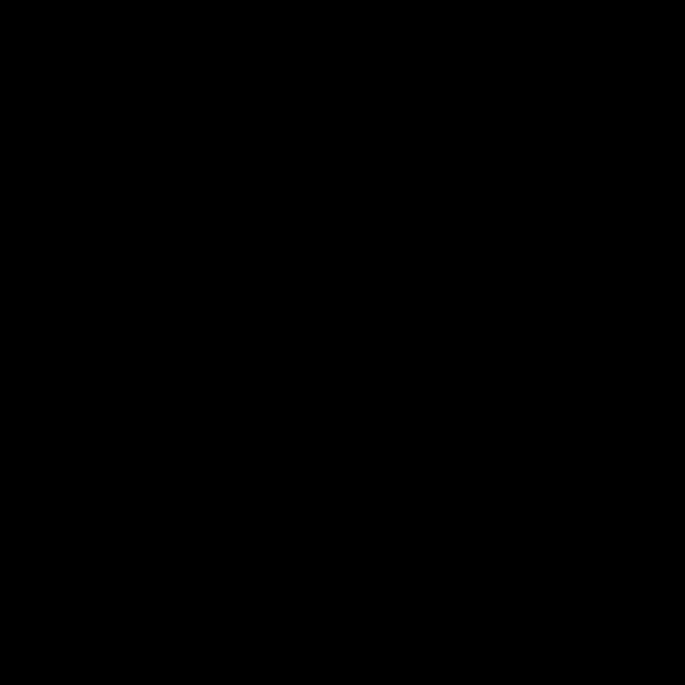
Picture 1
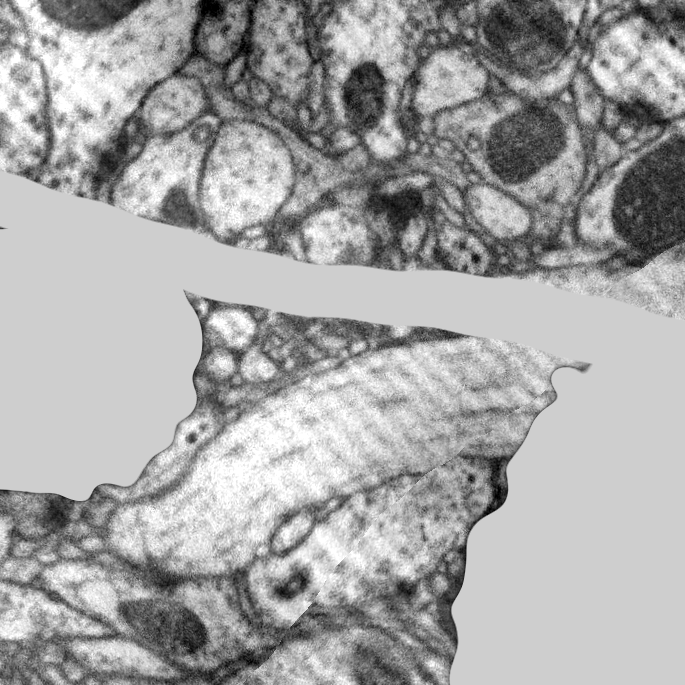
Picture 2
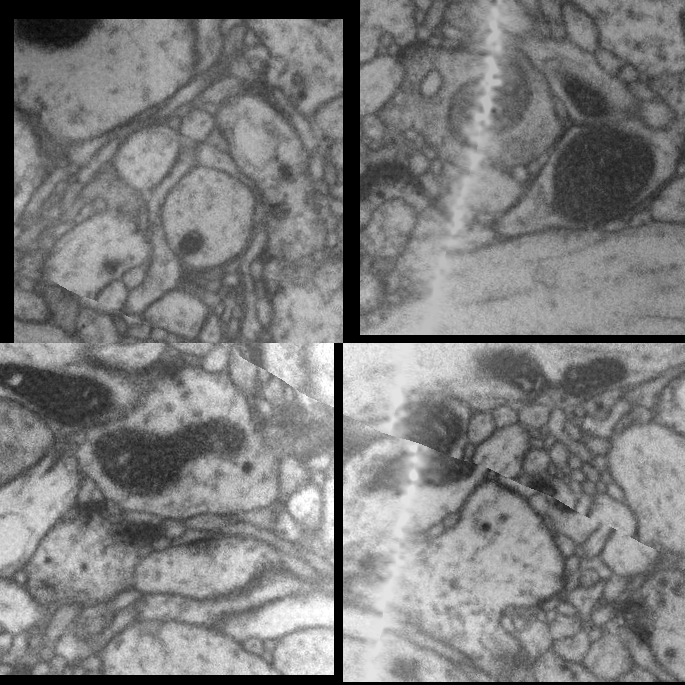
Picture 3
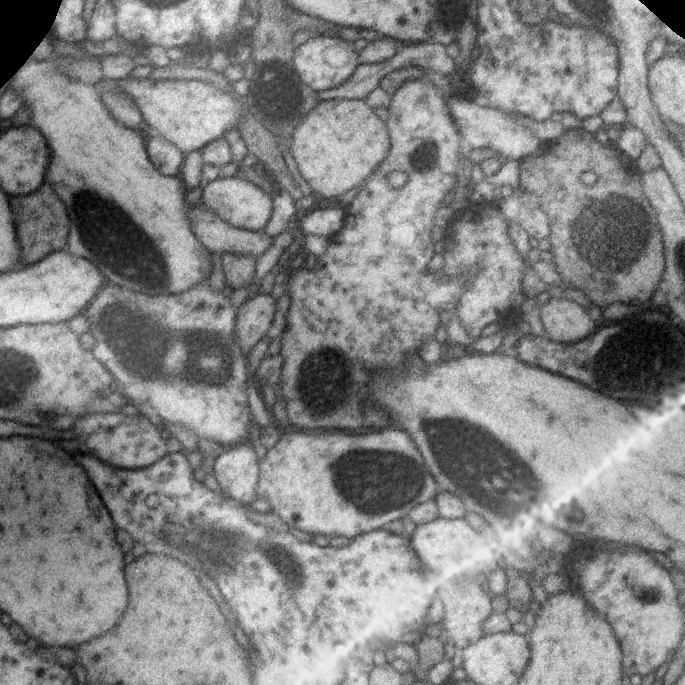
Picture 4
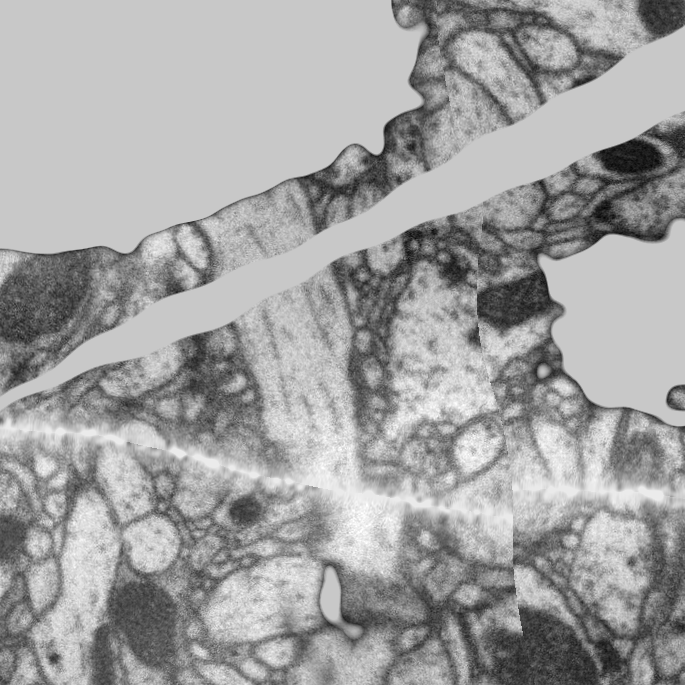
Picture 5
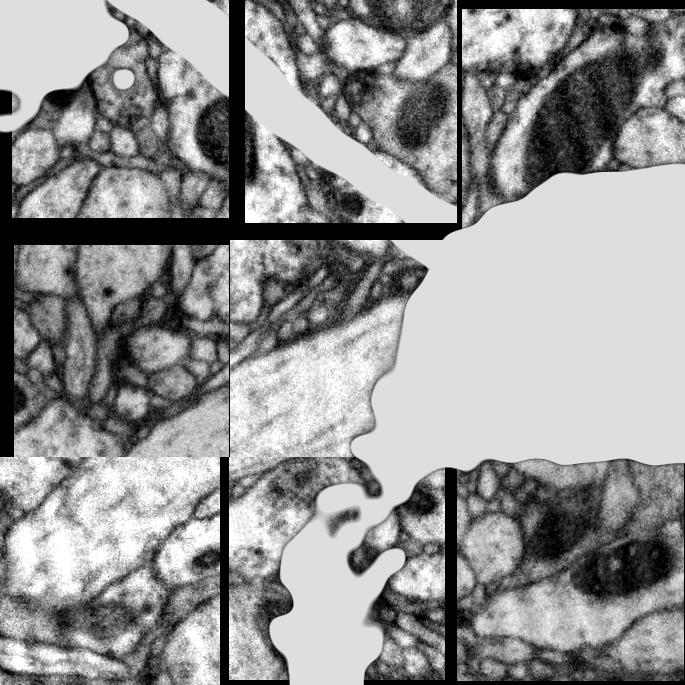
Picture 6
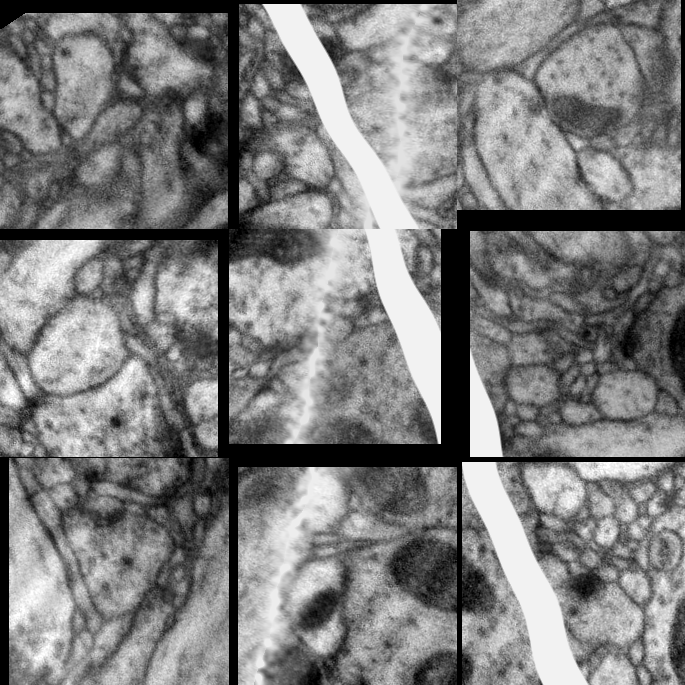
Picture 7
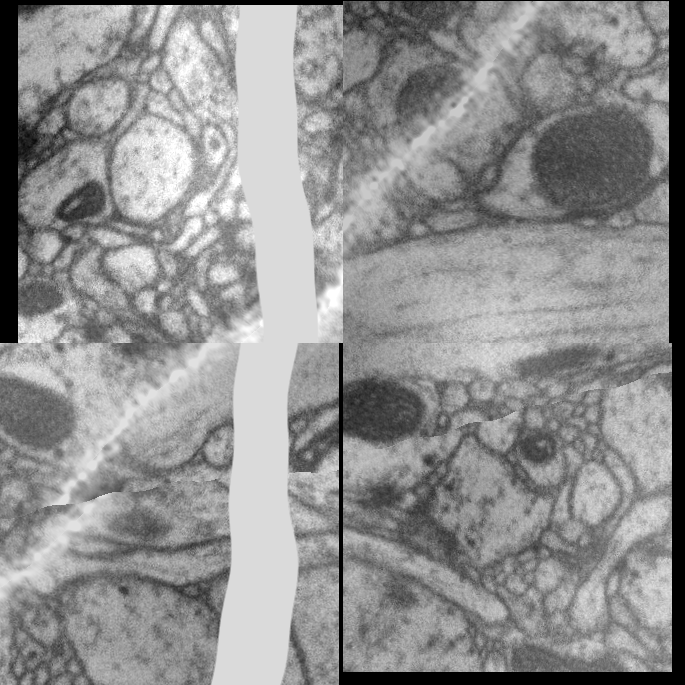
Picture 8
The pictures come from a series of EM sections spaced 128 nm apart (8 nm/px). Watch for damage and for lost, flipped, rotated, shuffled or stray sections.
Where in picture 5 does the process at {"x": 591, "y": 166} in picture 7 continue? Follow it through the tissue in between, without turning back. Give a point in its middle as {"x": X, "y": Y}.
{"x": 278, "y": 655}

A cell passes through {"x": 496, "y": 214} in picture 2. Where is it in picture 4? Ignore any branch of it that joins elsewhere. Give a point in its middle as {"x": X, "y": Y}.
{"x": 564, "y": 322}

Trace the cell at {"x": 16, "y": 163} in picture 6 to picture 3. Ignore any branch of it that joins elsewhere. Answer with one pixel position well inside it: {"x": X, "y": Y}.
{"x": 145, "y": 159}

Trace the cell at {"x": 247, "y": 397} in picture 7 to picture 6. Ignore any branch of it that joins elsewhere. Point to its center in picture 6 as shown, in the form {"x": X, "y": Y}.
{"x": 175, "y": 384}

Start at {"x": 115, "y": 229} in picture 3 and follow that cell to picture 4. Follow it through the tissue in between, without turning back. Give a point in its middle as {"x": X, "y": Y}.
{"x": 189, "y": 115}

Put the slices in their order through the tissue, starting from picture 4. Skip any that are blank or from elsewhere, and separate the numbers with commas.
4, 3, 8, 2, 6, 5, 7

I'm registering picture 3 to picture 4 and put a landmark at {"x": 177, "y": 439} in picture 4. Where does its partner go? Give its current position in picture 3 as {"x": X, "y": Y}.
{"x": 246, "y": 531}

